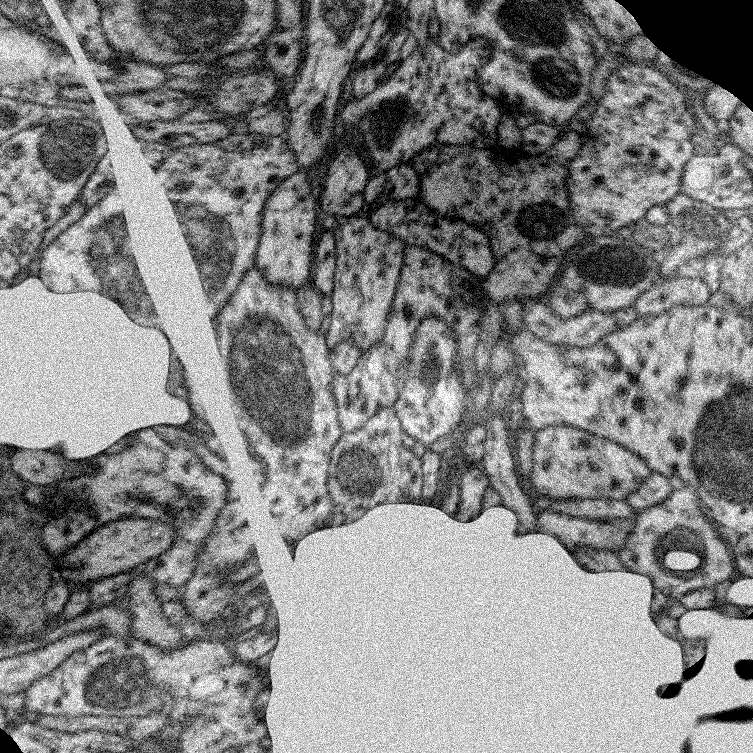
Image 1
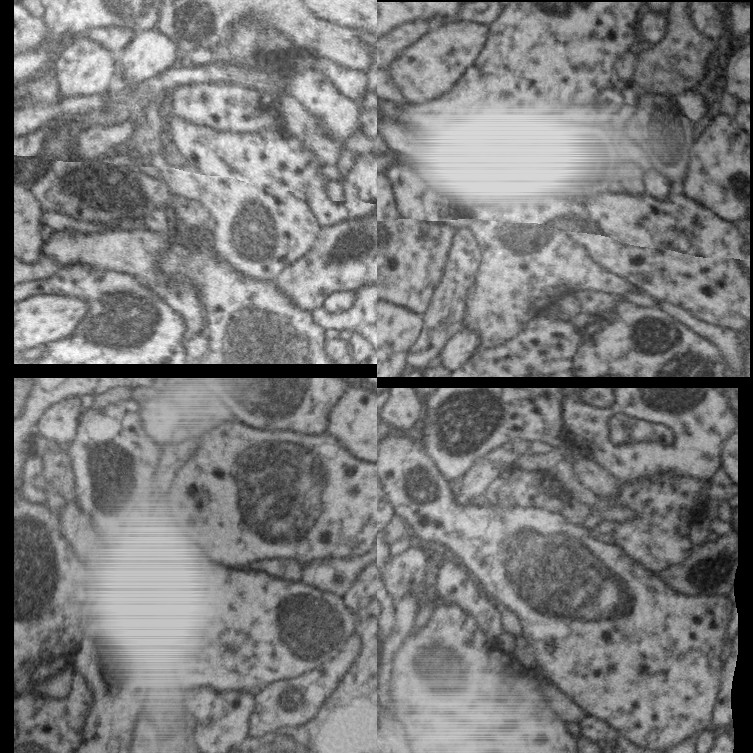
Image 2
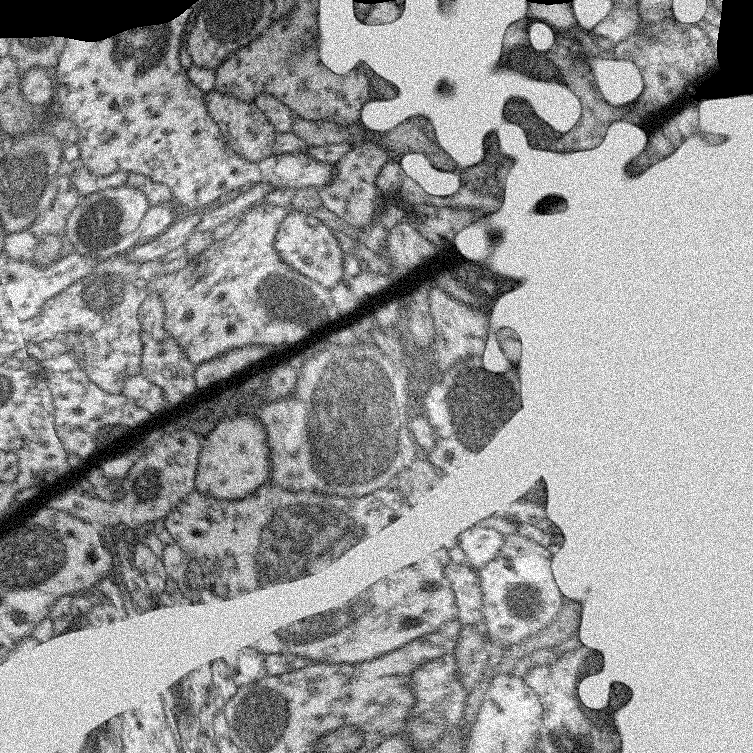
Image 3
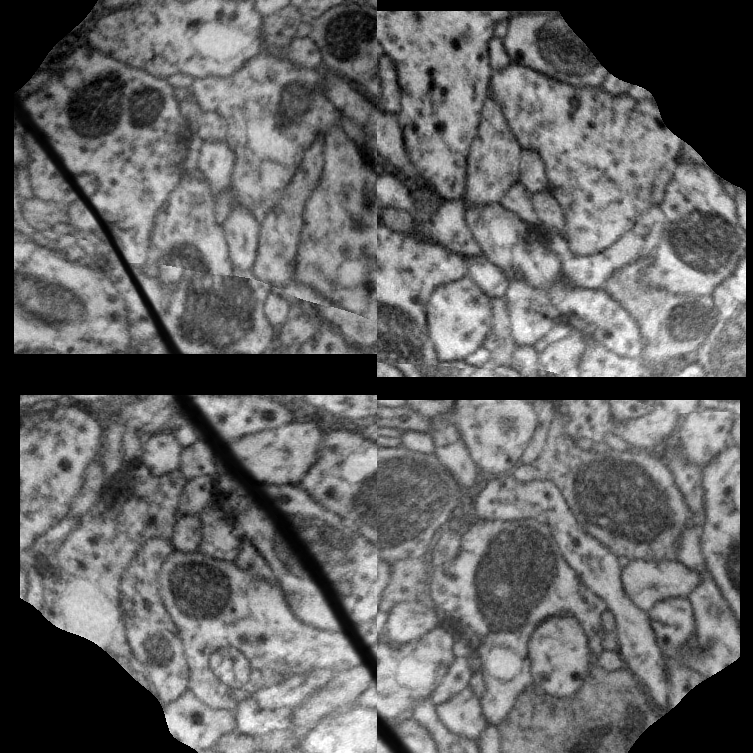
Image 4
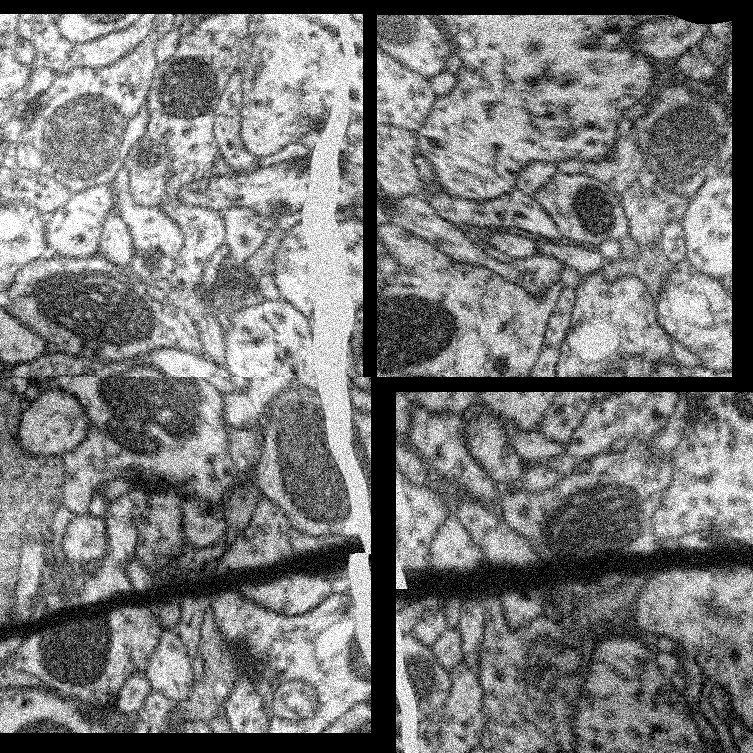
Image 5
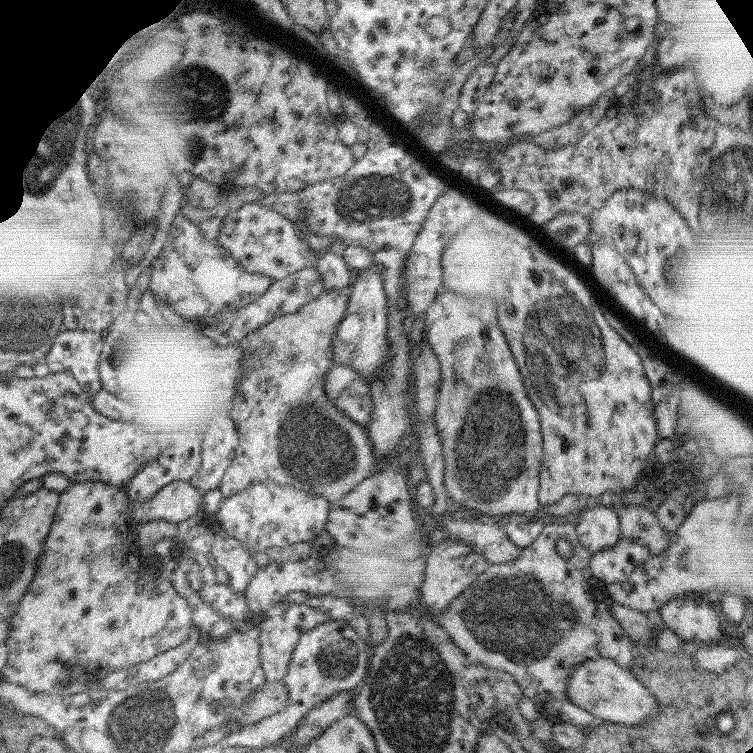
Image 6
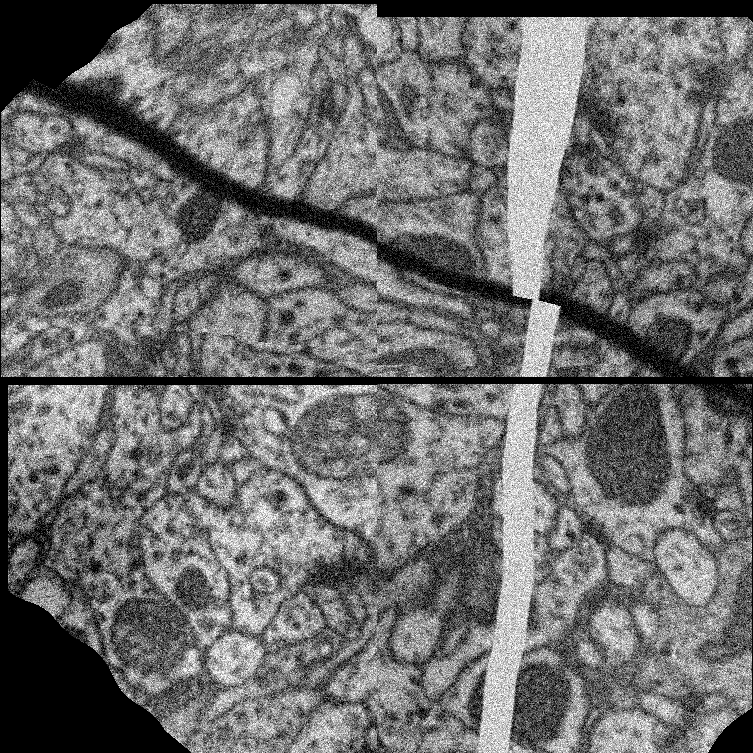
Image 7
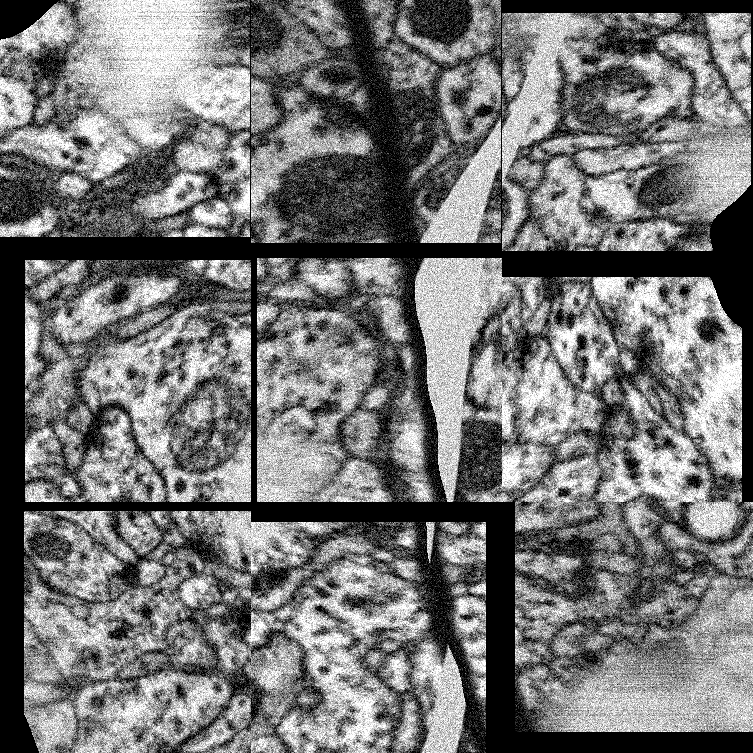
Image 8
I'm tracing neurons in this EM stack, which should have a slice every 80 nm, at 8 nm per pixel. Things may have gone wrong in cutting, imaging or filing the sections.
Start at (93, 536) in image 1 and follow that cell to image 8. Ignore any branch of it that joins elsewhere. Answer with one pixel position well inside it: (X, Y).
(229, 94)

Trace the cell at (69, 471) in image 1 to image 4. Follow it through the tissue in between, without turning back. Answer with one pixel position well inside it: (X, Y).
(461, 715)

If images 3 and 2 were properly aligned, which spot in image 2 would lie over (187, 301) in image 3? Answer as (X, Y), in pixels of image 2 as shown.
(437, 254)

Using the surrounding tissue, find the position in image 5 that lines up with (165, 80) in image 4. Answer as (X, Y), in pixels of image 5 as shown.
(703, 367)

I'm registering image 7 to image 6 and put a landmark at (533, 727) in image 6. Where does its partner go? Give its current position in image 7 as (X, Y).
(728, 500)

